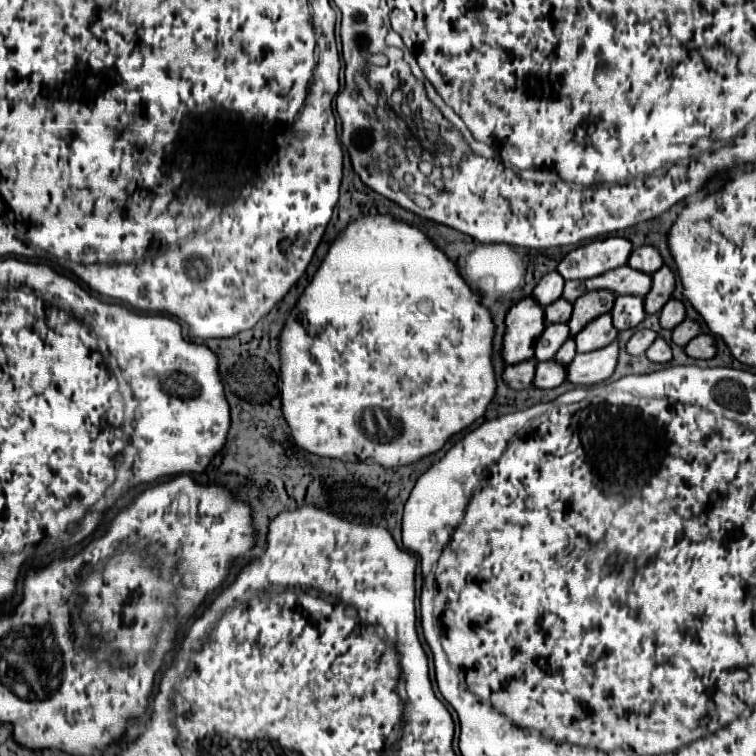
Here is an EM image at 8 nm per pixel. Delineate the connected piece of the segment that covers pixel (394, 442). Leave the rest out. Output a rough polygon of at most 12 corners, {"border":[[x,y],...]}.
{"border":[[350,223],[280,335],[298,447],[400,467],[496,391],[416,227]]}

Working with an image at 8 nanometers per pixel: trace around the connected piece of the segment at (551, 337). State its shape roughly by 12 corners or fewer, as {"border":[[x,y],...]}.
{"border":[[550,323],[536,343],[536,359],[554,359],[568,339],[568,323]]}

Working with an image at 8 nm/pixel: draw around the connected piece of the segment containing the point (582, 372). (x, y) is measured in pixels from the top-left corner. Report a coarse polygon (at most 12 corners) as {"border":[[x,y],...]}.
{"border":[[618,343],[578,353],[566,367],[566,381],[596,385],[618,361]]}

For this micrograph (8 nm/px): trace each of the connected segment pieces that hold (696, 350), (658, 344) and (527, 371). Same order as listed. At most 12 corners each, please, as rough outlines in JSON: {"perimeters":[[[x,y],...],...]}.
{"perimeters":[[[698,335],[684,347],[688,357],[712,359],[716,345],[710,335]],[[664,339],[648,347],[646,357],[654,363],[668,363],[672,349]],[[536,359],[508,365],[502,379],[516,391],[530,387]]]}

